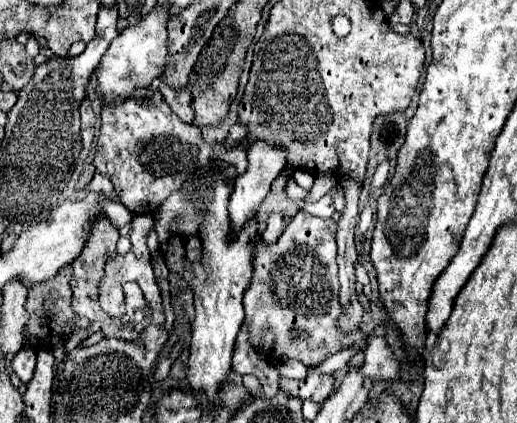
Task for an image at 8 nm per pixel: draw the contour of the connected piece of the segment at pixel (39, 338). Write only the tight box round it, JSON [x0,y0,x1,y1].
[25,267,89,363]

